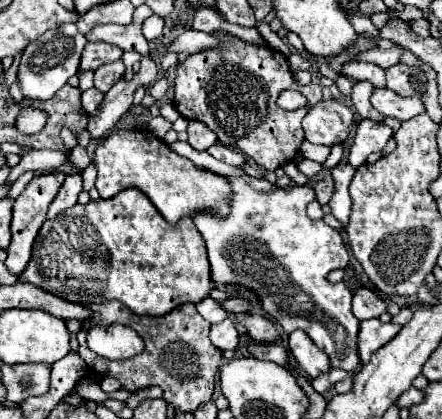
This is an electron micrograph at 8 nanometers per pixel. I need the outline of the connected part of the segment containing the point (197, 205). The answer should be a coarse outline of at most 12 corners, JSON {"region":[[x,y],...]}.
{"region":[[149,130],[97,146],[101,198],[137,188],[173,226],[229,216],[229,178]]}

